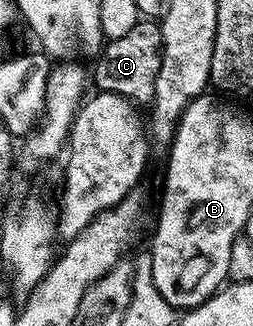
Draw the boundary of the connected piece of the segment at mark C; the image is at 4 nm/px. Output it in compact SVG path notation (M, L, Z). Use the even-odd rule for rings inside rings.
M139 21L135 29L130 29L124 37L110 39L96 56L97 63L91 67L91 79L97 82L97 91L110 91L124 99L133 100L134 104L148 104L153 98L155 77L159 77L161 64L161 28L153 21Z

